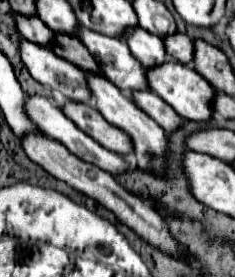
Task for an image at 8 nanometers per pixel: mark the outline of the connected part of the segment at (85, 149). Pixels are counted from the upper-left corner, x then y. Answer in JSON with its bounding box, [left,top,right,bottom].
[26,94,130,176]

